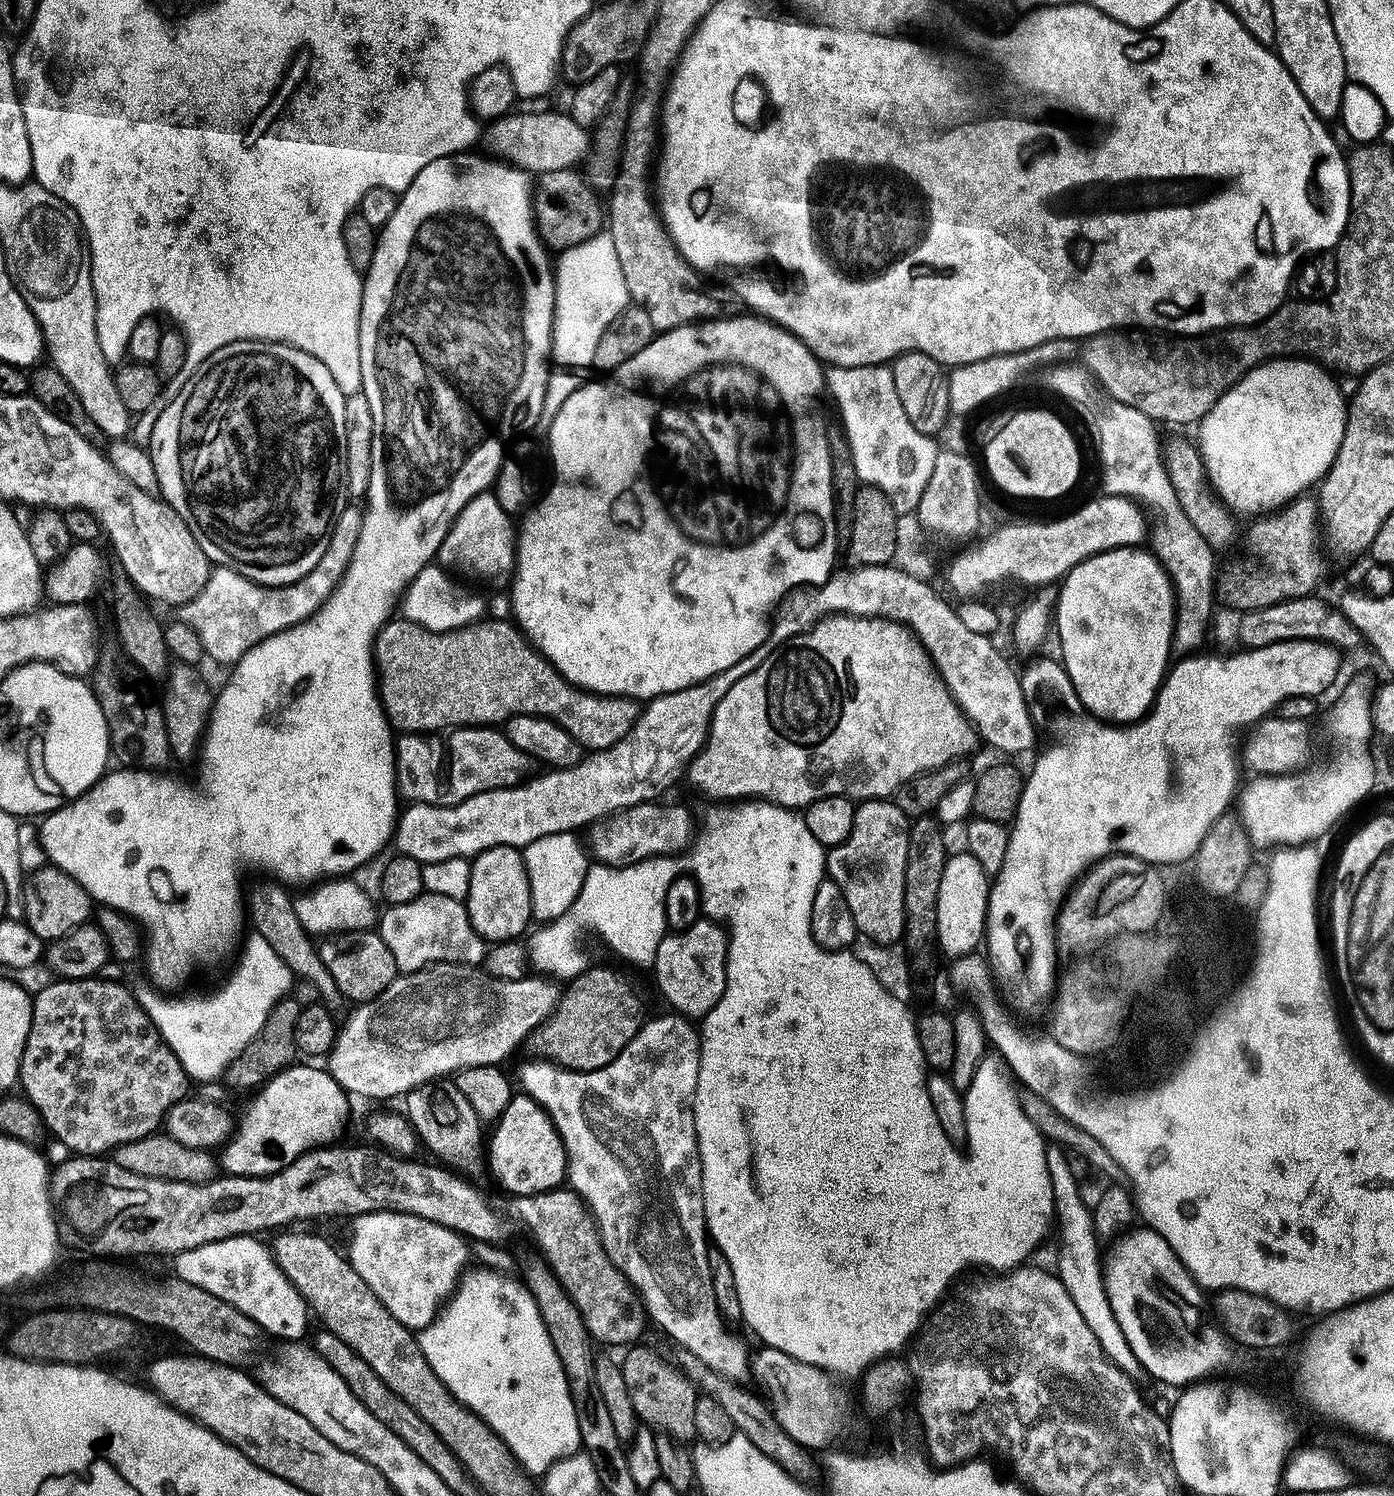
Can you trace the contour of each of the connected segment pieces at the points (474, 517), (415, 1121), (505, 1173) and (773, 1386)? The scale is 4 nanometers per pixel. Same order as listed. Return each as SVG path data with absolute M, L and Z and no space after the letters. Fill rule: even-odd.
M485 494L474 498L474 502L470 502L470 506L466 506L466 510L462 510L462 514L452 523L450 534L440 548L439 567L452 574L461 572L462 575L469 576L472 580L485 580L488 584L505 583L504 585L507 585L516 571L518 532L515 527L512 529L512 524L514 524L513 517L508 516L506 510L502 510L496 495Z
M443 1080L435 1084L424 1084L410 1092L404 1103L405 1113L412 1128L417 1132L419 1141L423 1145L426 1144L437 1157L434 1157L437 1161L466 1176L479 1172L482 1156L482 1123L470 1102L458 1090L455 1081Z
M523 1094L513 1095L503 1116L495 1122L494 1130L492 1172L513 1197L555 1192L567 1181L568 1156L552 1120L535 1100Z
M763 1347L758 1351L751 1361L751 1375L768 1394L767 1399L780 1426L792 1440L812 1452L832 1445L846 1422L842 1414L846 1398L839 1393L828 1373L797 1364L773 1348Z

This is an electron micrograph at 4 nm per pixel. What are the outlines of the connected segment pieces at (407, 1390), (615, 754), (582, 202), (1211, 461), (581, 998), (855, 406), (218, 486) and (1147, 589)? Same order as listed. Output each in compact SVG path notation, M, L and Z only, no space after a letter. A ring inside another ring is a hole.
M284 1232L277 1235L272 1243L276 1265L286 1274L286 1278L300 1291L305 1305L313 1308L315 1319L326 1326L334 1337L334 1342L342 1342L350 1354L358 1354L402 1402L406 1402L421 1417L436 1418L445 1401L436 1384L428 1376L424 1363L414 1341L399 1328L396 1319L382 1306L382 1302L362 1282L362 1278L348 1261L347 1255L340 1253L324 1238L316 1234L294 1234Z
M767 647L754 650L754 654L738 662L738 666L718 674L712 680L705 680L704 683L696 684L693 688L683 688L681 692L666 694L651 701L641 711L640 720L634 726L634 730L630 730L630 734L626 734L626 738L622 738L618 746L605 752L585 755L578 766L545 771L539 778L529 779L518 788L503 788L478 794L453 808L412 804L409 812L399 817L396 825L394 848L397 849L395 851L401 856L409 856L425 865L447 860L475 858L492 848L525 850L539 839L564 833L576 834L580 832L579 828L587 829L597 820L607 820L615 812L624 812L639 804L659 801L663 797L660 795L682 780L693 760L704 751L704 745L708 742L708 732L712 728L712 719L722 698L726 698L726 694L730 694L730 690L734 690L734 686L742 682L742 678L754 674L754 670L758 670L758 666L766 662L768 653Z
M562 170L539 177L534 192L534 215L540 239L559 254L601 235L606 228L606 204L600 200L603 200L601 193L579 171Z
M1285 358L1282 360L1273 360L1263 364L1260 368L1255 368L1252 373L1241 379L1240 383L1235 384L1226 395L1214 406L1214 410L1199 425L1200 438L1198 437L1198 447L1200 455L1204 458L1204 464L1207 468L1207 479L1214 489L1216 496L1223 500L1226 507L1236 514L1237 517L1256 516L1252 518L1263 518L1269 514L1275 514L1288 505L1293 504L1295 500L1301 499L1305 494L1317 487L1327 476L1329 470L1334 466L1338 458L1338 450L1344 441L1346 426L1348 425L1348 405L1349 401L1344 400L1344 392L1336 385L1337 377L1326 368L1312 363L1310 360L1297 360L1295 358Z
M592 966L563 989L556 1013L532 1035L530 1044L536 1047L537 1057L560 1068L597 1072L610 1066L625 1046L634 1042L646 1023L647 1012L643 990L626 973Z
M829 367L826 390L838 404L860 482L887 494L900 516L917 513L936 470L940 446L931 437L920 434L908 419L896 390L892 368Z
M247 340L226 346L191 375L192 381L185 383L178 396L166 404L154 428L150 453L160 483L159 495L185 520L198 546L213 565L234 570L264 588L285 588L306 578L306 574L310 574L310 570L322 562L322 554L326 554L326 546L330 546L334 526L346 507L344 455L348 397L342 394L342 390L338 390L334 374L330 374L328 367L318 362L318 358L292 348L289 344L269 344L263 340Z
M1139 547L1118 548L1082 562L1062 580L1059 590L1060 599L1055 608L1054 632L1056 636L1057 634L1060 635L1061 654L1059 653L1059 655L1062 657L1064 669L1070 674L1073 686L1076 687L1076 693L1080 695L1080 701L1091 715L1116 726L1127 726L1143 720L1152 711L1152 705L1156 702L1156 697L1170 668L1168 659L1172 660L1174 656L1172 636L1175 634L1176 591L1167 570L1153 556L1151 551L1141 550Z

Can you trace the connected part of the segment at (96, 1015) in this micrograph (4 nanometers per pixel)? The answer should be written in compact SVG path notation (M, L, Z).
M93 978L90 980L61 980L57 979L51 984L47 984L41 992L35 993L33 1003L32 1029L26 1042L25 1056L21 1062L21 1072L19 1087L24 1087L23 1095L29 1104L36 1109L44 1127L49 1133L52 1132L69 1148L70 1153L77 1157L107 1157L115 1153L116 1149L126 1146L130 1142L138 1142L147 1136L155 1136L161 1131L165 1116L174 1105L189 1095L188 1087L190 1081L184 1067L175 1056L168 1045L160 1037L159 1032L152 1026L144 1009L140 1007L139 999L128 988L123 988L120 984L115 984L112 980L105 978Z

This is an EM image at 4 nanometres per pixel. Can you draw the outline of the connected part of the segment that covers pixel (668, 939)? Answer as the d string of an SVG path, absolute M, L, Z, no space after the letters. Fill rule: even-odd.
M702 918L690 930L685 932L672 932L665 935L658 946L658 954L654 957L654 973L656 984L664 995L664 1000L669 1004L673 1013L687 1016L693 1022L700 1022L707 1018L722 1002L722 994L726 994L728 981L728 934L725 925L717 924L715 920Z

